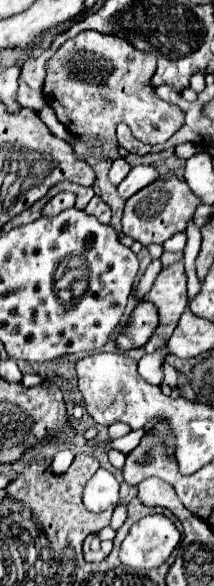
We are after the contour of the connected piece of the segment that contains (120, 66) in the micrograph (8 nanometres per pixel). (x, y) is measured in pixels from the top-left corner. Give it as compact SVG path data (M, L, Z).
M94 30L80 32L54 52L54 56L46 62L46 78L42 88L48 106L72 134L100 142L96 152L90 152L82 144L74 146L76 156L118 158L114 148L116 126L120 122L128 124L132 134L146 144L166 142L184 124L184 112L176 104L158 98L154 88L148 88L148 80L154 70L154 56L132 48L132 44L118 36L106 36Z

